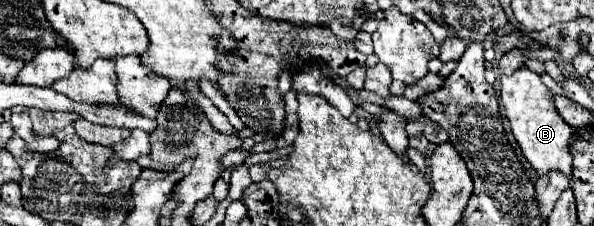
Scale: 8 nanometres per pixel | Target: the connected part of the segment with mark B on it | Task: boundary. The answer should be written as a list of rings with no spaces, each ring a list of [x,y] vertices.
[[[523,65],[511,77],[501,77],[501,105],[511,123],[511,133],[535,173],[543,177],[551,171],[559,171],[571,179],[569,139],[573,135],[573,127],[569,127],[557,113],[553,105],[553,93],[541,83],[539,75]]]

